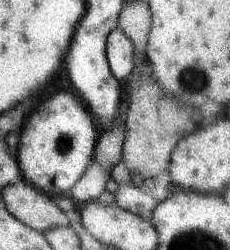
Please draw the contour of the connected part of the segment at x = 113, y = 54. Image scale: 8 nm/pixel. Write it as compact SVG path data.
M119 27L114 28L108 35L105 51L114 78L123 86L128 85L134 72L134 47L130 38Z

